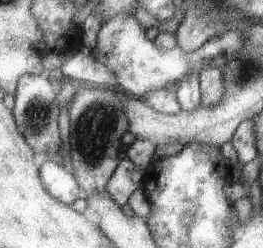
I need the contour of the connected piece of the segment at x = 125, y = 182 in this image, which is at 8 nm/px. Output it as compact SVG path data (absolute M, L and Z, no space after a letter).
M126 159L121 162L116 175L111 179L108 185L108 191L113 198L122 206L130 203L130 195L138 188L144 188L146 171L141 171L130 161Z

